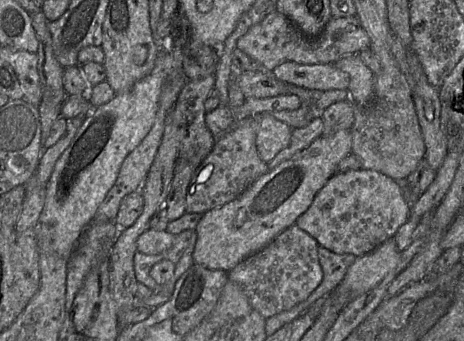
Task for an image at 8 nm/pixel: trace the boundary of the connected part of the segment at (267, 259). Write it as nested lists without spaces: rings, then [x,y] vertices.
[[[296,224],[285,229],[262,250],[241,261],[228,275],[228,280],[237,284],[246,294],[251,306],[265,319],[288,311],[305,301],[322,280],[322,268],[318,260],[319,244]]]

